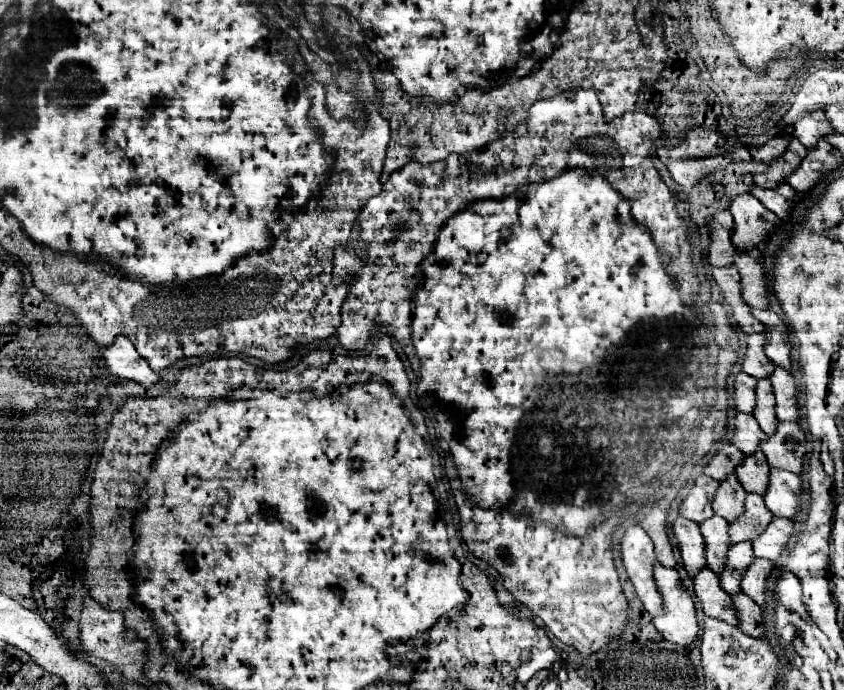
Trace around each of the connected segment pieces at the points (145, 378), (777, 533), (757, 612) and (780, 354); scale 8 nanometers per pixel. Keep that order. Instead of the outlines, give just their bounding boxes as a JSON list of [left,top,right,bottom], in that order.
[[103,336,161,388],[753,518,793,562],[733,594,765,638],[765,328,791,372]]

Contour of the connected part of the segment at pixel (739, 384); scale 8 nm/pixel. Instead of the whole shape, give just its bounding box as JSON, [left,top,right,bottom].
[733,372,757,414]

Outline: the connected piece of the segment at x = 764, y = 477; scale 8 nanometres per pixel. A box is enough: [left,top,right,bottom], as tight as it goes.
[737,452,769,496]

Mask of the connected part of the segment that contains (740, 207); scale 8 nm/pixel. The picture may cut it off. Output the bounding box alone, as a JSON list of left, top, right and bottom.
[731,194,781,252]

